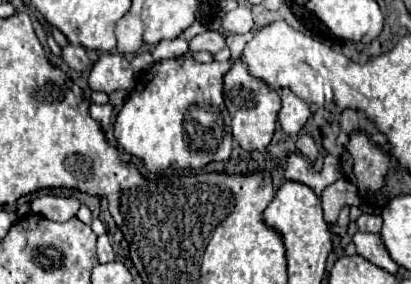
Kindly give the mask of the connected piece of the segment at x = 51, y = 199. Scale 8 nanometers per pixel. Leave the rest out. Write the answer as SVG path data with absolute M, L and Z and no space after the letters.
M47 193L31 201L31 211L47 219L53 219L53 221L69 221L77 213L79 205L81 203L77 197Z

